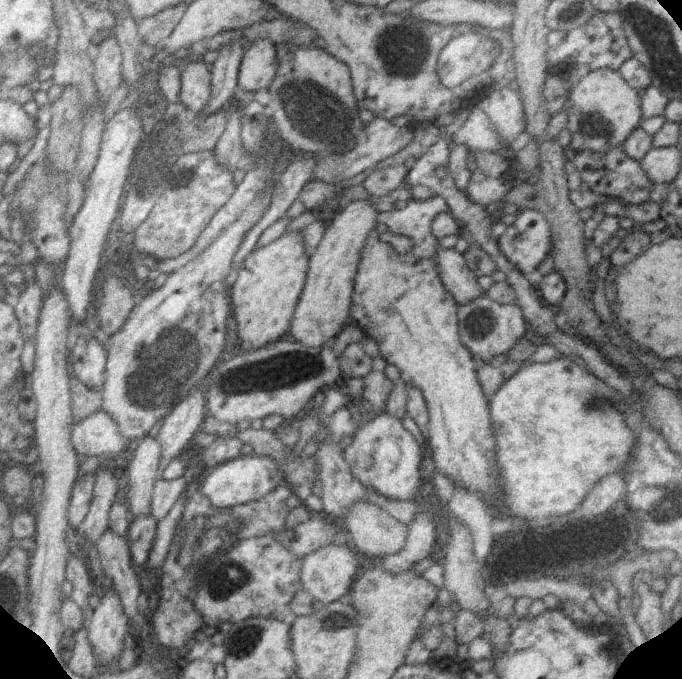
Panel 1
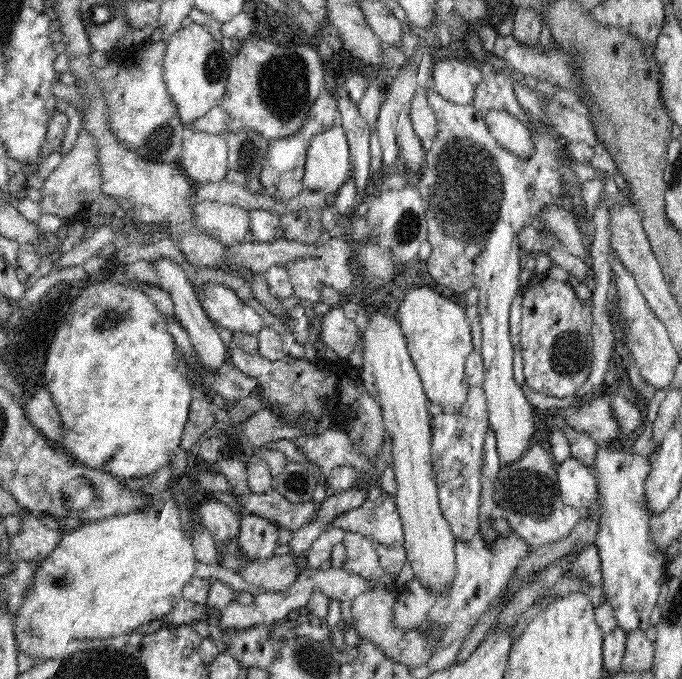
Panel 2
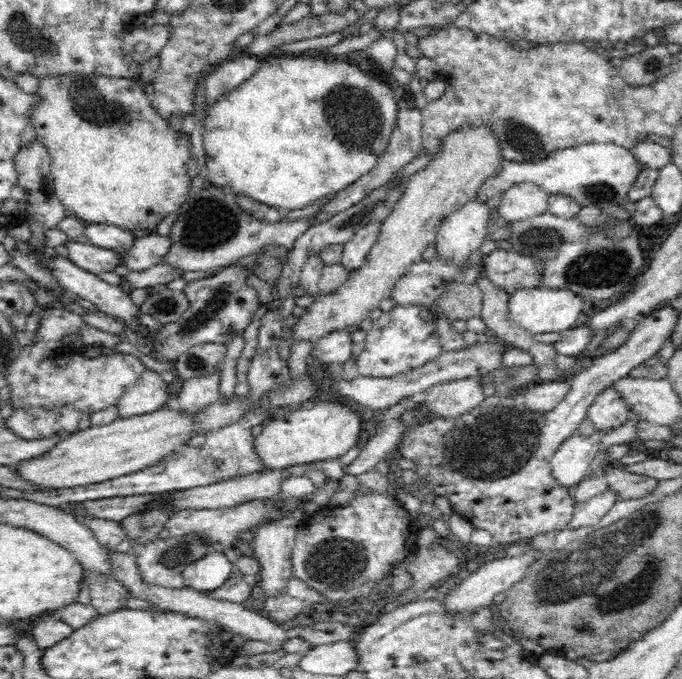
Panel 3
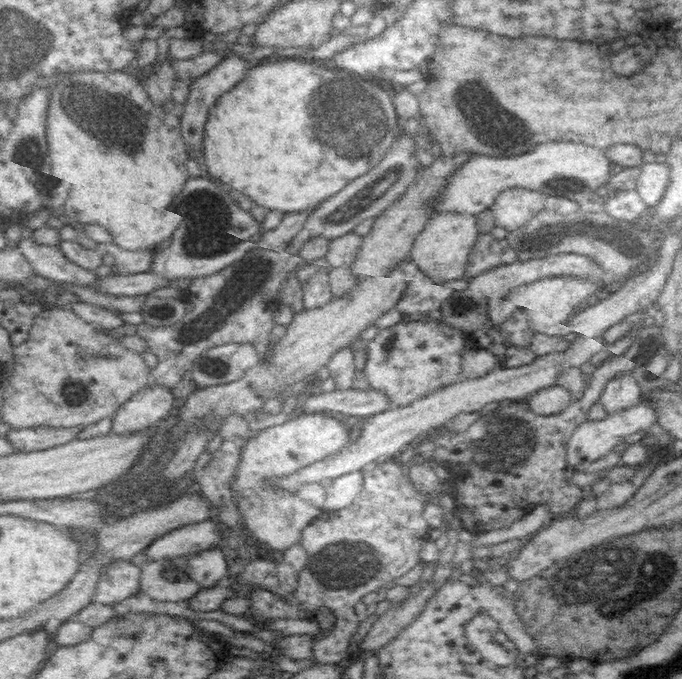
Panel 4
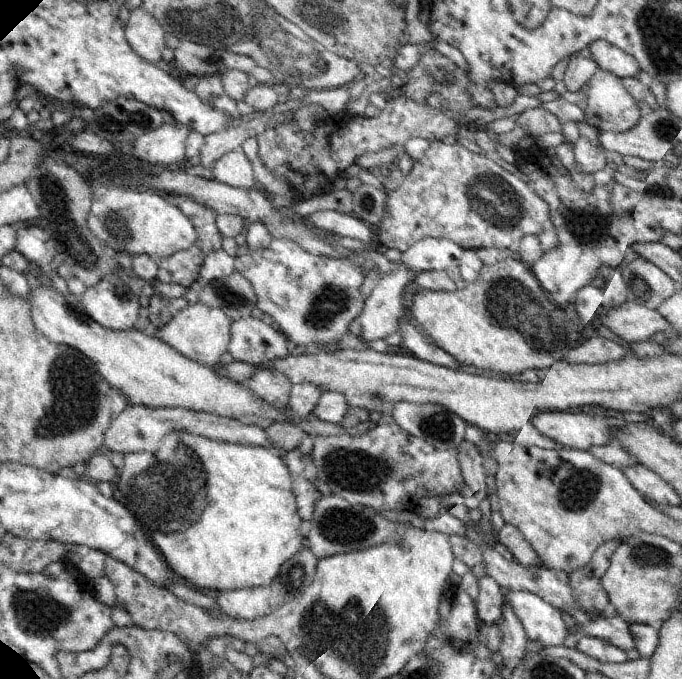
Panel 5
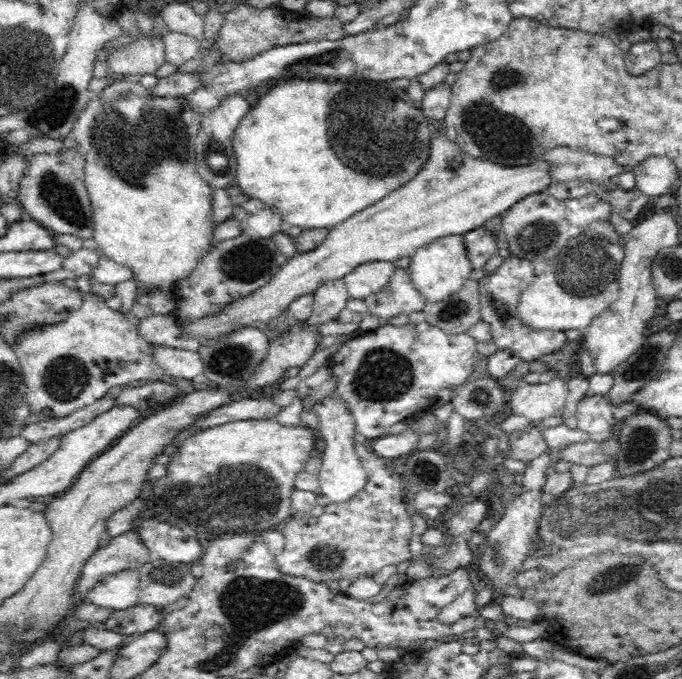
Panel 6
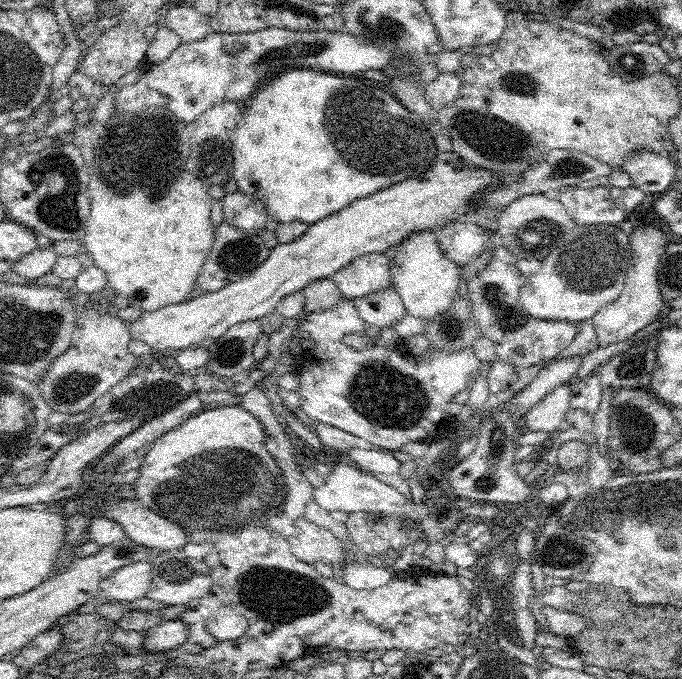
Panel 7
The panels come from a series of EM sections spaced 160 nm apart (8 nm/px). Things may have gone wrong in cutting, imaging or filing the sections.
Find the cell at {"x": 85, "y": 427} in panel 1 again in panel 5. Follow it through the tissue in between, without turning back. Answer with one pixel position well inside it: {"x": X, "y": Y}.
{"x": 164, "y": 145}

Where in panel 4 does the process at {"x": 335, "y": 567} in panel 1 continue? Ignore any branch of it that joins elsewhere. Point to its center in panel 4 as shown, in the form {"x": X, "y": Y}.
{"x": 511, "y": 211}

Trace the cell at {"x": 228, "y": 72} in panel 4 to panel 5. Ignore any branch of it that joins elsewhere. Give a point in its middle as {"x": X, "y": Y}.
{"x": 295, "y": 573}

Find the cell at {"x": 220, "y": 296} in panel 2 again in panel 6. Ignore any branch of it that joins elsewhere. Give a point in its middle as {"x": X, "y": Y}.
{"x": 373, "y": 277}

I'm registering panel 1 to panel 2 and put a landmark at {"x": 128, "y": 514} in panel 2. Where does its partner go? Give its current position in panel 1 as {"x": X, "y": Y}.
{"x": 605, "y": 348}

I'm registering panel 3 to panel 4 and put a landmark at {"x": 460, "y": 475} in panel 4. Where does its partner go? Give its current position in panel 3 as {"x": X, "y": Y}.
{"x": 450, "y": 472}

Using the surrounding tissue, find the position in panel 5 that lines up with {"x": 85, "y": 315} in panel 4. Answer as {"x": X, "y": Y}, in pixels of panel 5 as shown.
{"x": 519, "y": 534}

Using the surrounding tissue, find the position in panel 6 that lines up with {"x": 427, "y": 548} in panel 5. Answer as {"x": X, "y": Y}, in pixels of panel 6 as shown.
{"x": 131, "y": 238}

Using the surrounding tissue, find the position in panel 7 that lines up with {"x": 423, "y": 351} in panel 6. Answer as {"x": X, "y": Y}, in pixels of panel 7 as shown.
{"x": 428, "y": 368}

